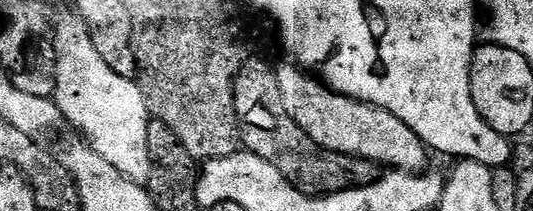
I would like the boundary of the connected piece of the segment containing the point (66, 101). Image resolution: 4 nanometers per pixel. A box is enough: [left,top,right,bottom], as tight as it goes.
[54,28,151,184]

